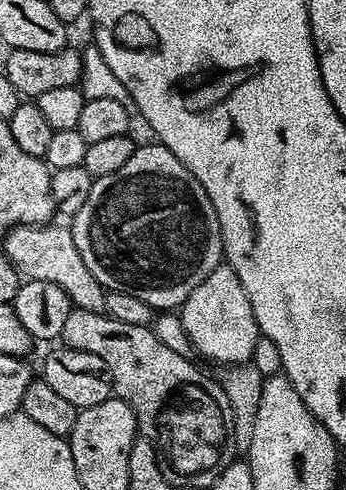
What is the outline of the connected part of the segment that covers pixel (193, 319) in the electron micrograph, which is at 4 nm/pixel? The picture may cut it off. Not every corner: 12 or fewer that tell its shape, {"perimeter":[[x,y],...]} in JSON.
{"perimeter":[[220,264],[178,315],[194,353],[250,363],[261,335],[232,266]]}

